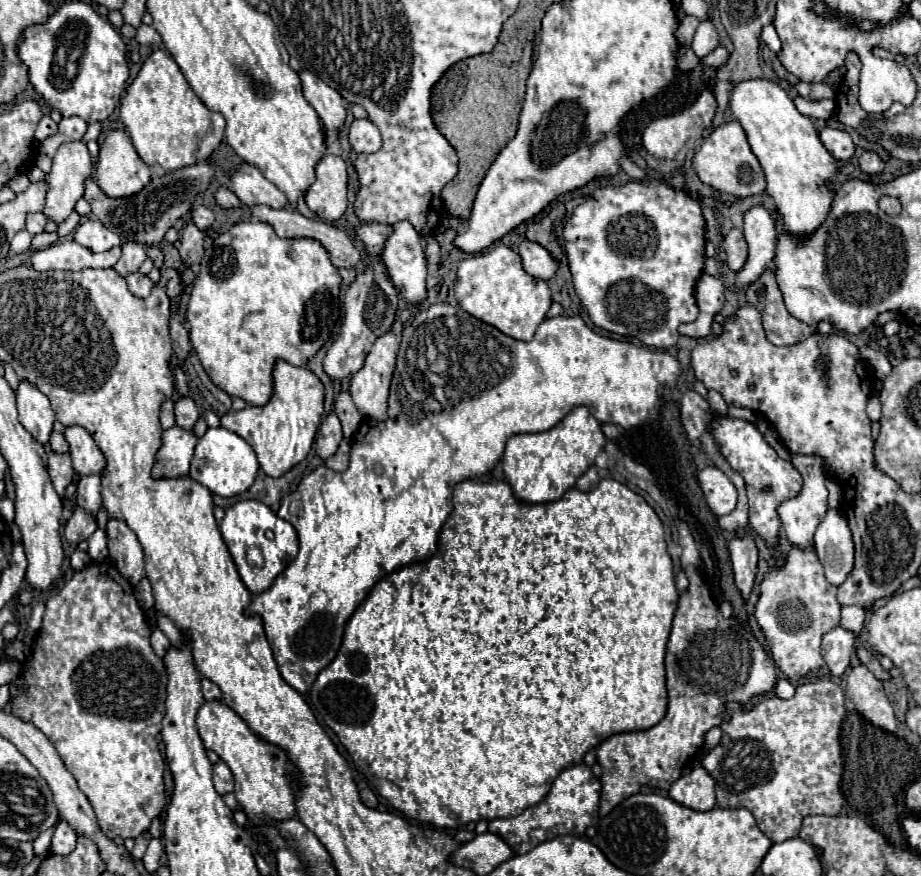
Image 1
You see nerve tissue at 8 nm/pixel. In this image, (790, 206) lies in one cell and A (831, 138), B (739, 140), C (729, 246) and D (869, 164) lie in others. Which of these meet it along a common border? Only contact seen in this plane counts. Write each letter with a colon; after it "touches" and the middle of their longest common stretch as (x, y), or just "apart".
A: touches (825, 146)
B: touches (752, 151)
C: apart
D: apart

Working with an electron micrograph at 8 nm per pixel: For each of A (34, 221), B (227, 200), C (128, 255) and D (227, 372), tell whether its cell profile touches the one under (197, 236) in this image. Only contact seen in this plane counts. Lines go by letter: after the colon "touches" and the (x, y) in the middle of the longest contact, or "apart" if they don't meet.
A: apart
B: apart
C: apart
D: touches (201, 259)

